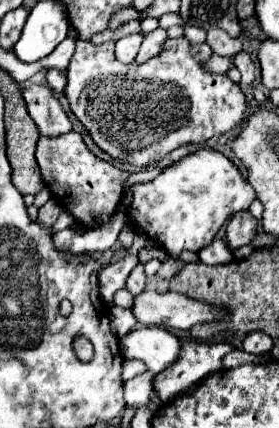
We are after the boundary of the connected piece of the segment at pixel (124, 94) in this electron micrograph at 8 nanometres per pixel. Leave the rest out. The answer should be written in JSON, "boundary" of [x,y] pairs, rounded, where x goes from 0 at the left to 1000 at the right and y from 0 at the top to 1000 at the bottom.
{"boundary":[[[663,86],[599,91],[584,119],[505,152],[427,147],[405,119],[405,96],[384,96],[369,105],[333,105],[326,96],[276,96],[269,124],[240,161],[247,189],[233,208],[233,227],[247,231],[269,273],[319,306],[341,339],[405,371],[491,390],[534,390],[649,339],[735,334],[742,325],[799,315],[806,306],[864,287],[885,250],[878,222],[857,199],[835,194],[814,175],[756,175],[720,161],[720,143],[742,143],[763,124],[735,100],[692,105]]]}

